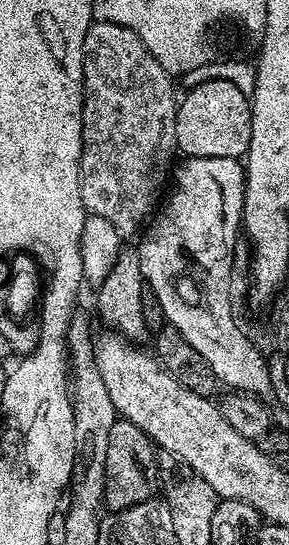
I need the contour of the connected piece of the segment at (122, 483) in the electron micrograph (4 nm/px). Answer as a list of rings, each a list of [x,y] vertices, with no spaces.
[[[117,419],[108,433],[106,455],[106,481],[102,503],[110,512],[128,510],[140,502],[151,499],[160,488],[160,459],[154,441],[131,420]]]

